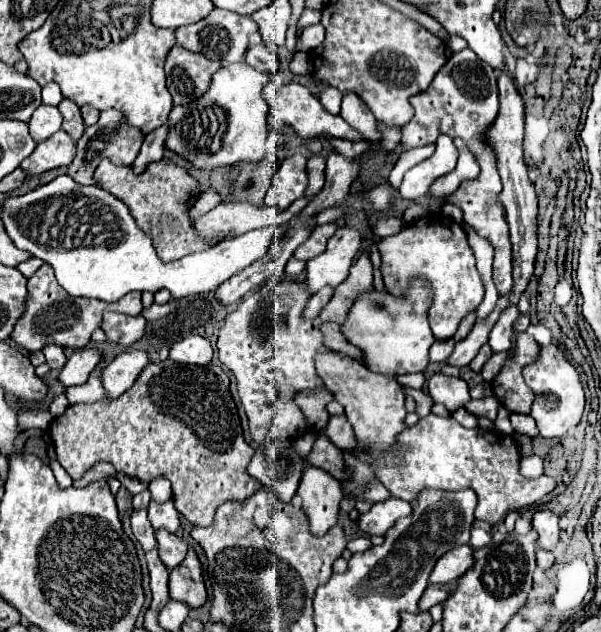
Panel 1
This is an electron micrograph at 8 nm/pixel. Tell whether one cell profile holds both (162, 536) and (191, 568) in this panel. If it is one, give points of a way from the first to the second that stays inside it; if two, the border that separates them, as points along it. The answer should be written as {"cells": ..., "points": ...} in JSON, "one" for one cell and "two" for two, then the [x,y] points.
{"cells":"two","points":[[170,570],[173,570],[175,567],[178,567],[185,560],[188,551],[188,546]]}

